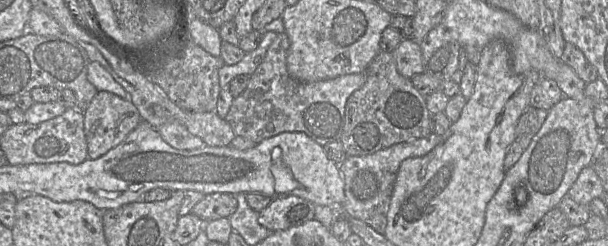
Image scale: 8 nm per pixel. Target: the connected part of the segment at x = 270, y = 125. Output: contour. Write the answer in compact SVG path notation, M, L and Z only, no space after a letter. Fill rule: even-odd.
M277 34L263 61L250 75L246 89L233 99L225 120L235 136L248 138L255 143L283 132L305 133L322 146L339 140L345 121L346 102L354 91L364 85L365 73L347 74L311 83L297 81L287 71L289 46L287 34Z

